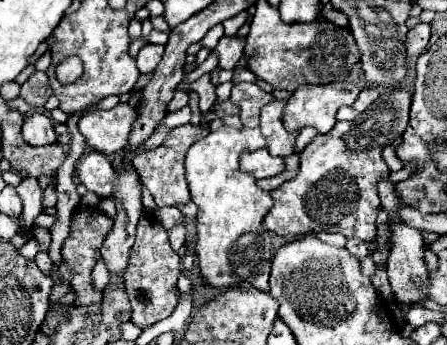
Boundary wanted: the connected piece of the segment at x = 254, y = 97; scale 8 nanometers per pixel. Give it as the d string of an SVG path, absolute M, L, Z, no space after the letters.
M237 83L231 91L231 101L239 107L241 123L245 127L259 125L259 111L271 99L273 99L273 95L263 91L257 83Z

